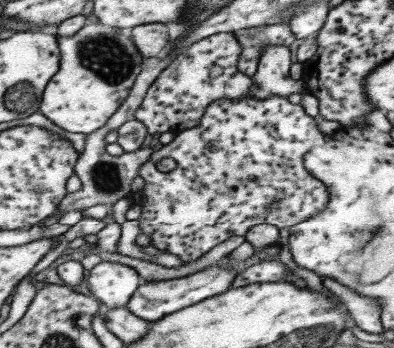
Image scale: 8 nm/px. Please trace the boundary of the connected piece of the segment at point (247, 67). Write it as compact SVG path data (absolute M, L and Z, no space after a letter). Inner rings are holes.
M278 23L245 27L234 31L234 35L241 45L236 69L249 78L253 77L258 56L266 46L288 46L295 39L288 24Z

